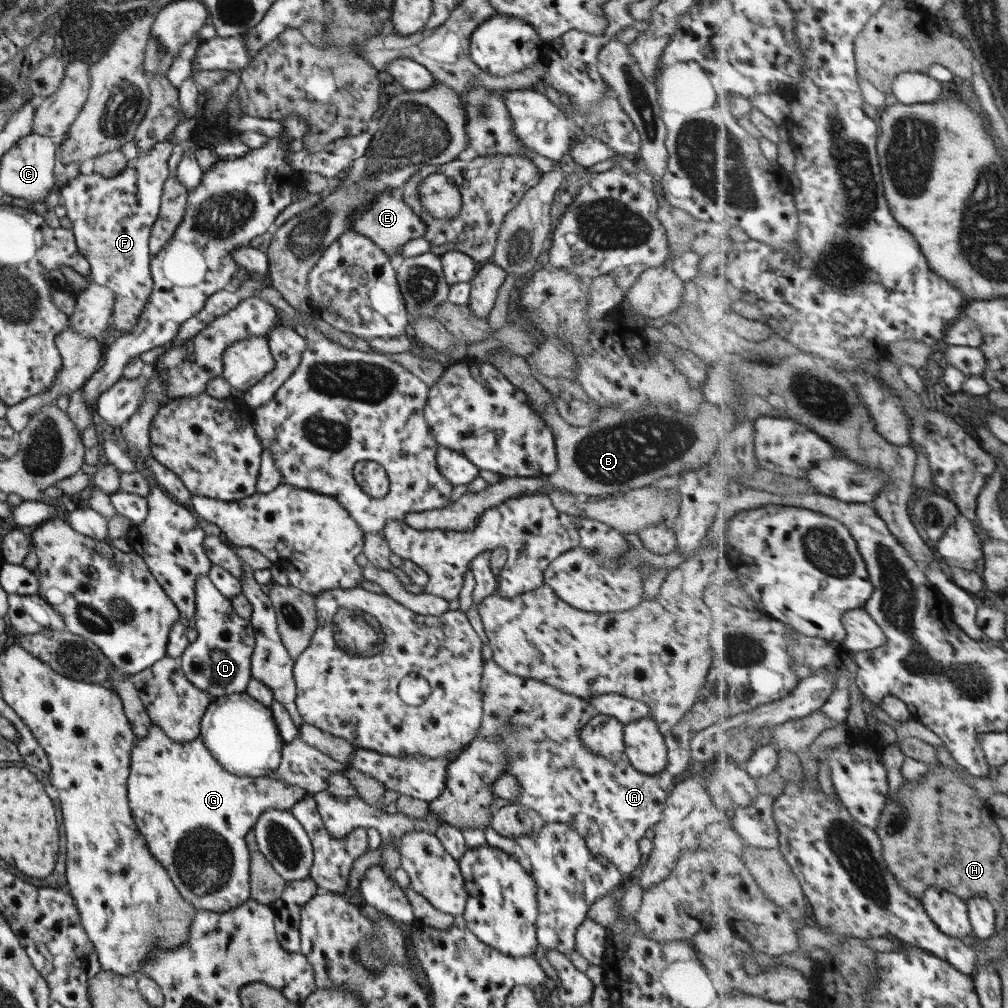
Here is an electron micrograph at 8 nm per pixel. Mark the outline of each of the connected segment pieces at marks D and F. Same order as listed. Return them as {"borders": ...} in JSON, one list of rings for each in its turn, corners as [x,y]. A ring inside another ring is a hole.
{"borders":[[[[207,575],[196,577],[195,604],[196,613],[190,626],[196,628],[198,637],[186,647],[186,650],[180,656],[182,672],[196,688],[208,690],[213,699],[228,694],[244,693],[247,684],[253,680],[252,675],[250,675],[249,663],[254,652],[255,633],[251,622],[243,620],[235,614],[231,601],[214,586],[214,583]]],[[[195,117],[182,120],[174,128],[176,131],[174,144],[167,142],[170,136],[167,136],[164,142],[152,142],[152,146],[146,150],[146,154],[140,154],[137,158],[128,161],[126,168],[120,174],[116,174],[114,178],[104,178],[98,172],[92,174],[80,173],[77,178],[71,178],[64,186],[59,188],[62,205],[66,208],[66,216],[72,222],[72,232],[75,236],[77,249],[91,264],[90,281],[110,287],[116,293],[116,302],[114,302],[111,320],[112,325],[119,331],[134,331],[134,327],[140,319],[140,313],[150,299],[149,294],[152,293],[154,282],[150,270],[149,238],[152,226],[159,213],[164,183],[166,179],[171,177],[167,165],[168,159],[174,151],[173,146],[190,144],[192,131],[196,125],[198,125],[198,120]]]]}

